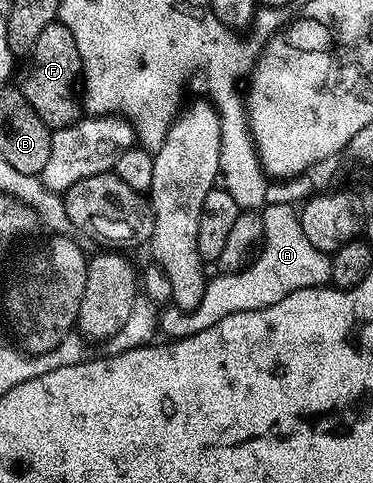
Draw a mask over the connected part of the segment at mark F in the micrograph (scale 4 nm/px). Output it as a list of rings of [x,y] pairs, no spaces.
[[[58,22],[45,26],[25,64],[27,69],[23,72],[23,81],[17,84],[17,90],[25,102],[33,106],[37,118],[41,118],[41,122],[52,130],[64,128],[80,119],[81,100],[77,89],[81,84],[83,63],[81,54],[77,54],[77,41],[66,26]]]

